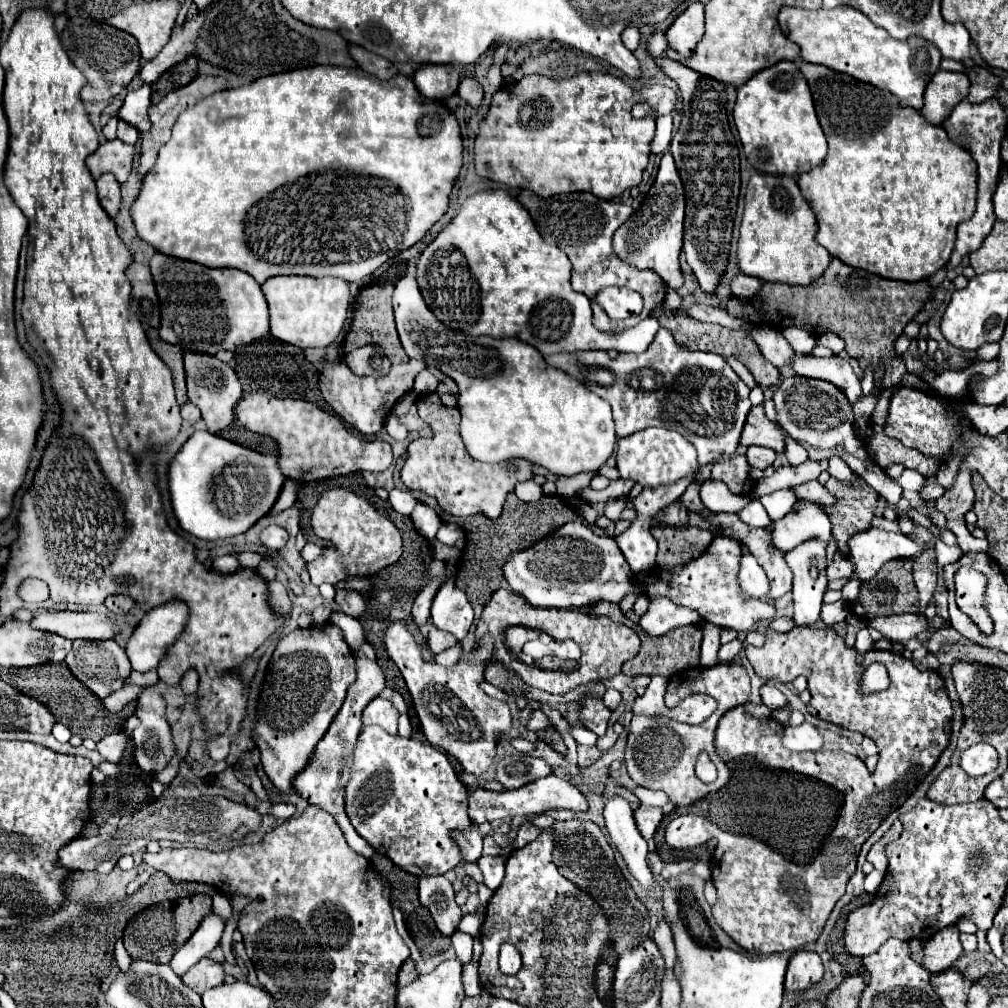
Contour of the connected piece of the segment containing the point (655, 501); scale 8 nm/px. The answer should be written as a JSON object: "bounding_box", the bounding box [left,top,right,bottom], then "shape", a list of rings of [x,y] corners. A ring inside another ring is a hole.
{"bounding_box":[632,475,696,519],"shape":[[[688,475],[688,479],[678,479],[674,485],[642,489],[642,493],[632,501],[636,513],[644,515],[644,519],[652,519],[652,515],[656,515],[660,509],[668,507],[678,499],[684,493],[684,489],[694,481],[694,477],[696,475]]]}

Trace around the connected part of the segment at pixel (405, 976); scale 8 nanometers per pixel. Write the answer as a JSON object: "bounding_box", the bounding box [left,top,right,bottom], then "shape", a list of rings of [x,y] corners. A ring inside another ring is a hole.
{"bounding_box":[398,959,418,987],"shape":[[[406,959],[404,965],[398,971],[398,987],[404,987],[408,983],[412,983],[414,979],[418,979],[418,971],[416,971],[416,963],[414,959]]]}

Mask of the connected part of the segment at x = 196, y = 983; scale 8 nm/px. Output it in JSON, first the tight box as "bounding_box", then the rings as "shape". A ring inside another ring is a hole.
{"bounding_box":[180,959,224,995],"shape":[[[200,959],[192,969],[188,969],[180,979],[186,987],[190,987],[192,991],[196,991],[198,995],[202,995],[206,989],[218,987],[224,983],[224,969],[220,963],[212,961],[212,959]]]}

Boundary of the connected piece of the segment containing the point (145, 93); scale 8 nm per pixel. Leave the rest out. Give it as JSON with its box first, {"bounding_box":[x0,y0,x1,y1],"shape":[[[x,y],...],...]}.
{"bounding_box":[118,85,150,131],"shape":[[[142,85],[136,91],[130,91],[124,99],[122,109],[118,111],[118,119],[130,123],[138,131],[148,131],[150,129],[150,119],[148,119],[148,105],[150,105],[150,87]]]}

